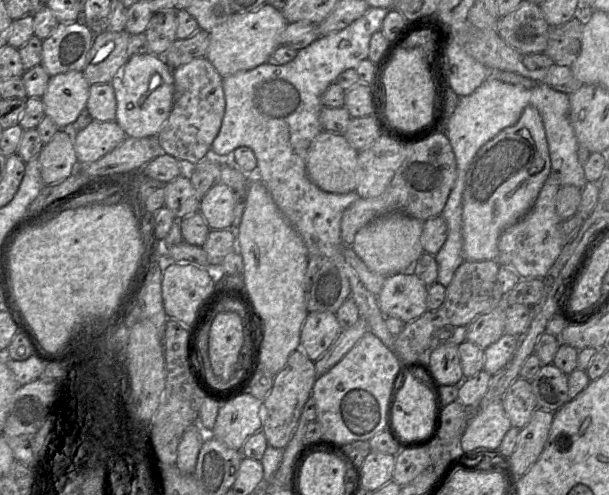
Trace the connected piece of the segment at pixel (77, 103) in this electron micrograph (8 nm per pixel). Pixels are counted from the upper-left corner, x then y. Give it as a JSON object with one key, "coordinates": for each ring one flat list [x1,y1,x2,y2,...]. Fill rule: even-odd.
{"coordinates":[[72,71,50,76,41,97,44,115,59,129,69,129,86,110,90,84,82,71]]}

